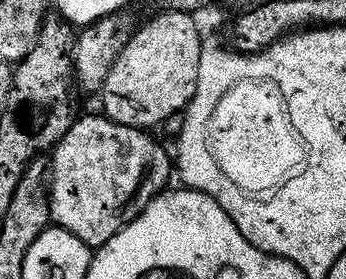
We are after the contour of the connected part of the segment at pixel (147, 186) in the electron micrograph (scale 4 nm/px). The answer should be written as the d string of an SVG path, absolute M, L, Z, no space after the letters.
M97 113L97 115L81 114L76 118L70 125L70 129L67 133L56 142L55 147L53 147L50 152L52 167L50 163L50 170L47 172L46 182L48 184L48 210L50 212L51 222L55 224L55 226L66 229L70 233L74 233L74 237L78 237L78 241L85 243L89 249L95 249L106 241L110 241L110 237L114 237L114 233L118 233L122 230L123 227L155 197L155 195L159 195L161 191L169 186L168 174L173 174L174 163L170 158L169 152L167 155L167 153L164 152L163 145L152 135L155 134L149 133L147 130L144 130L141 135L138 135L138 127L122 125L118 121L109 119L108 116L103 113Z

